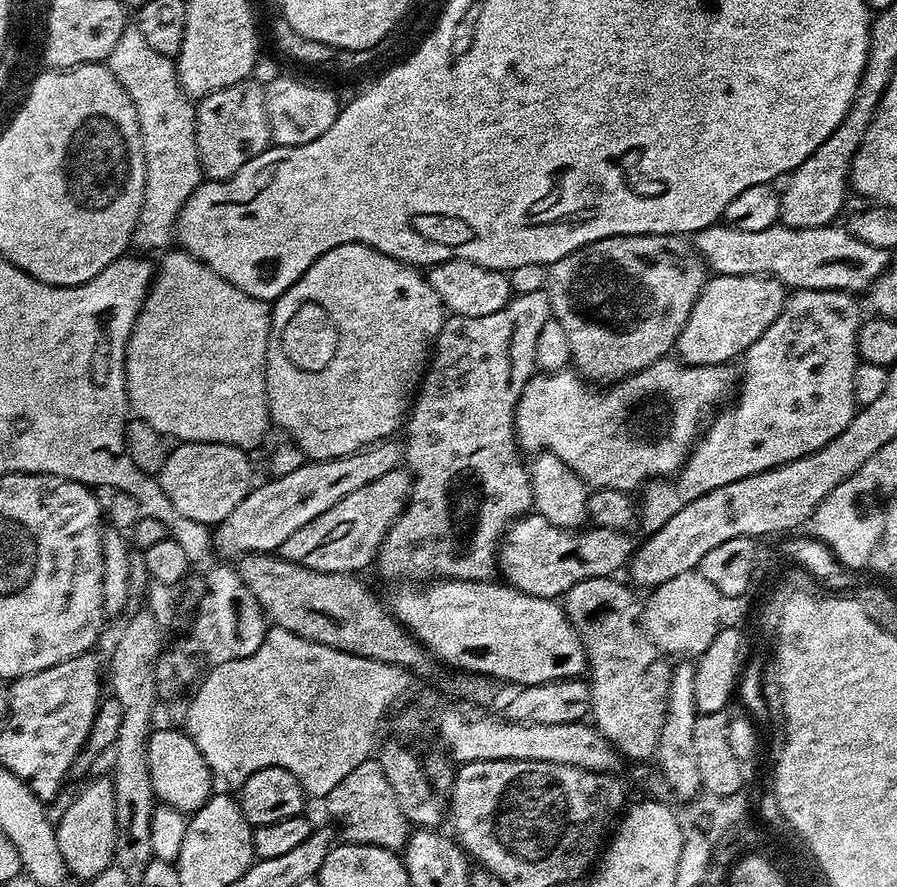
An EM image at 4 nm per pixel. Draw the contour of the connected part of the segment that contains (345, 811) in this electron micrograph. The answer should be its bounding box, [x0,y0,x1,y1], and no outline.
[324,758,409,851]

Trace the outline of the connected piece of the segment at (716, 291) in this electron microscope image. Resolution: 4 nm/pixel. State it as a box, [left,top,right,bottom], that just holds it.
[675,275,788,366]

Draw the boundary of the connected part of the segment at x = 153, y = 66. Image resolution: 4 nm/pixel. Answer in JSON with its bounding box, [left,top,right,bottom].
[106,26,202,254]

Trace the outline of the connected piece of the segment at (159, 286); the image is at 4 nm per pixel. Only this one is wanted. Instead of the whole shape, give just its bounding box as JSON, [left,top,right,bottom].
[124,251,272,450]

